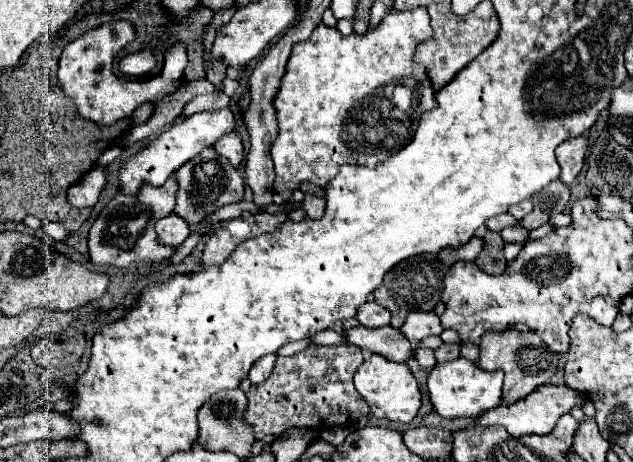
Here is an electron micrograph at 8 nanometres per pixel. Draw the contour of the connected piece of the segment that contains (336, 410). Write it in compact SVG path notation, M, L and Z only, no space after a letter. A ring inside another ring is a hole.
M313 344L299 354L293 354L287 358L279 356L271 376L263 384L251 386L247 394L249 398L247 422L253 426L255 438L263 440L269 434L279 436L281 432L293 426L303 426L303 428L321 428L325 424L329 424L329 428L343 426L343 424L355 422L363 414L369 414L365 400L359 396L359 392L355 392L355 386L353 386L353 376L355 376L355 370L361 366L361 362L363 362L363 352L357 346L315 346Z

